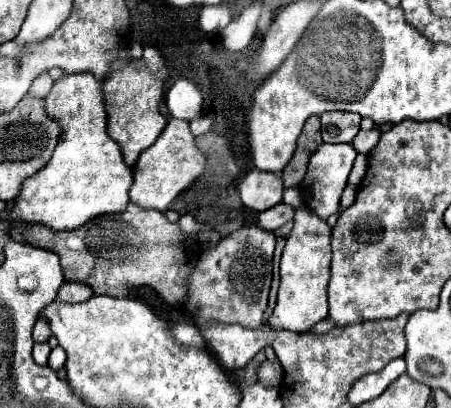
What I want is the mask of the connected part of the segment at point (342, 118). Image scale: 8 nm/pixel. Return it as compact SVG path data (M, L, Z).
M323 113L321 133L325 143L351 143L359 131L361 115L357 113Z

